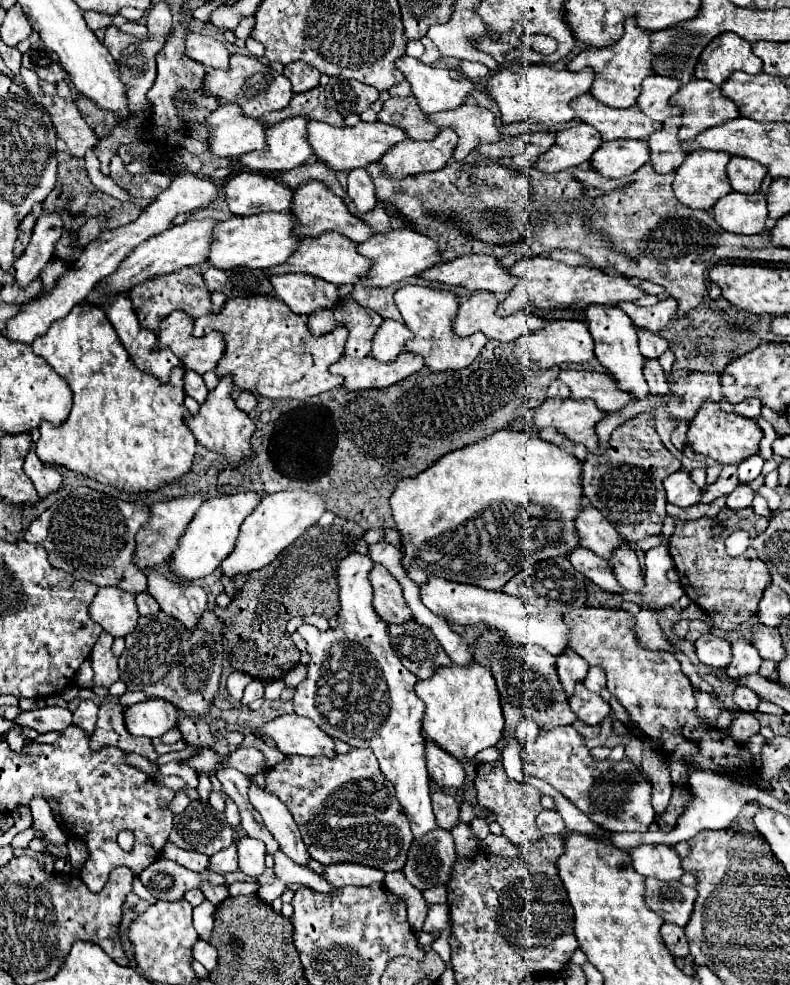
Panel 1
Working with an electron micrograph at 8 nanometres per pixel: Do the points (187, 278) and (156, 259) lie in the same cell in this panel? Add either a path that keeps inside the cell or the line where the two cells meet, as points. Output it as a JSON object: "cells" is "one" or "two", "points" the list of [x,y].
{"cells":"two","points":[[126,293],[134,285],[142,284],[148,279],[173,273],[174,271],[182,270],[184,267],[200,268]]}

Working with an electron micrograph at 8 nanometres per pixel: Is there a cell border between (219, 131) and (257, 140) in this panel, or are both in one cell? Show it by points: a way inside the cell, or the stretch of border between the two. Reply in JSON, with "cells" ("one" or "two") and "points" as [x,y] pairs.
{"cells":"one","points":[[238,136]]}

